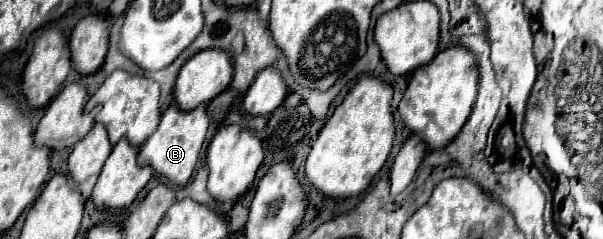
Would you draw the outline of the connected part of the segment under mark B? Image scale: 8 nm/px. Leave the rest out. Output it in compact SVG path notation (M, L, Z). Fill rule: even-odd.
M175 104L169 106L167 112L161 116L161 122L159 122L157 130L139 148L139 156L137 156L139 166L151 166L157 174L169 178L177 186L185 186L191 180L193 170L197 166L207 128L209 128L209 118L205 114L205 106L199 106L191 112L179 110Z

